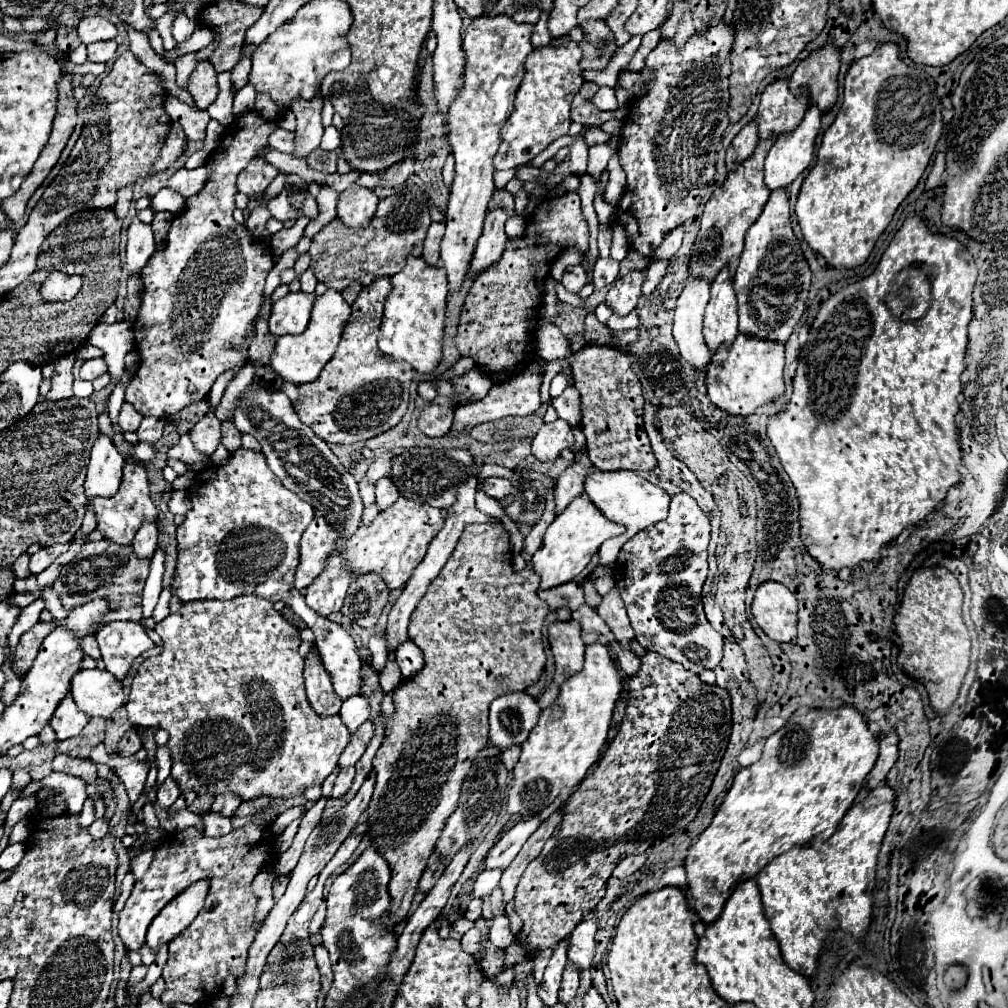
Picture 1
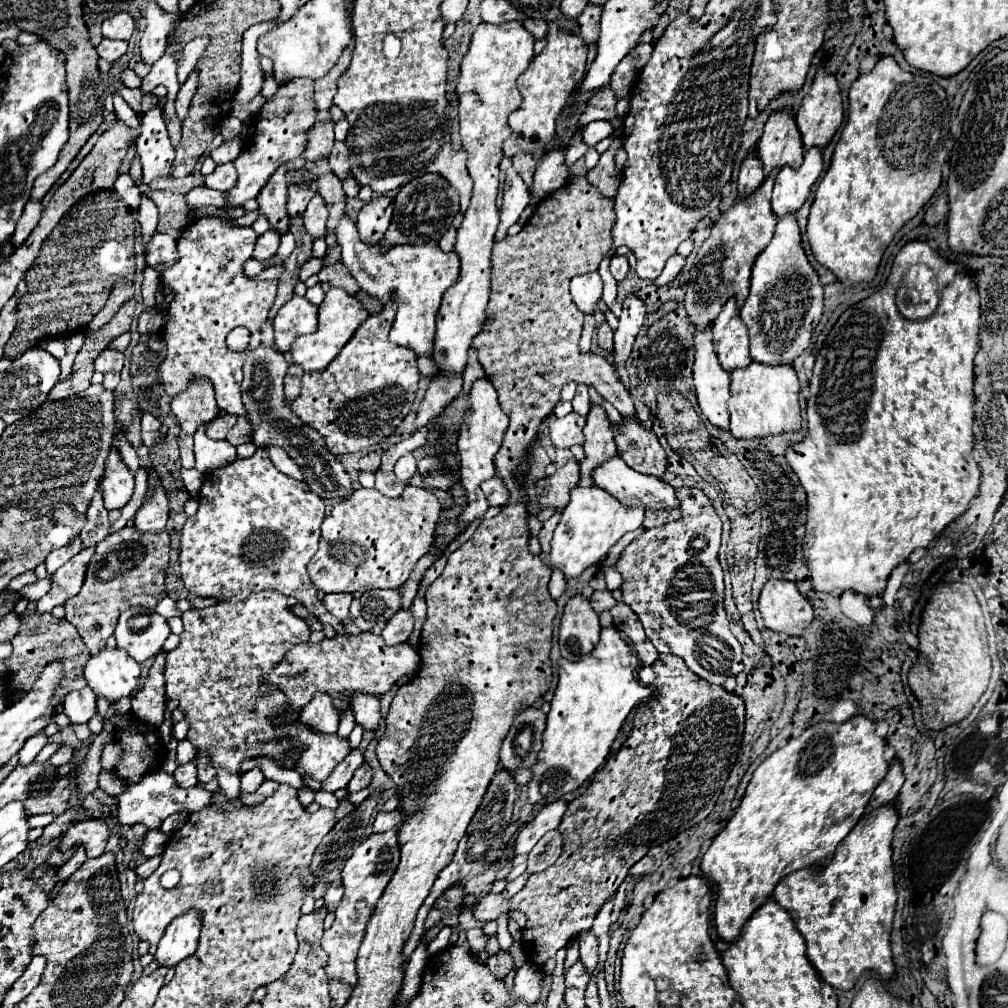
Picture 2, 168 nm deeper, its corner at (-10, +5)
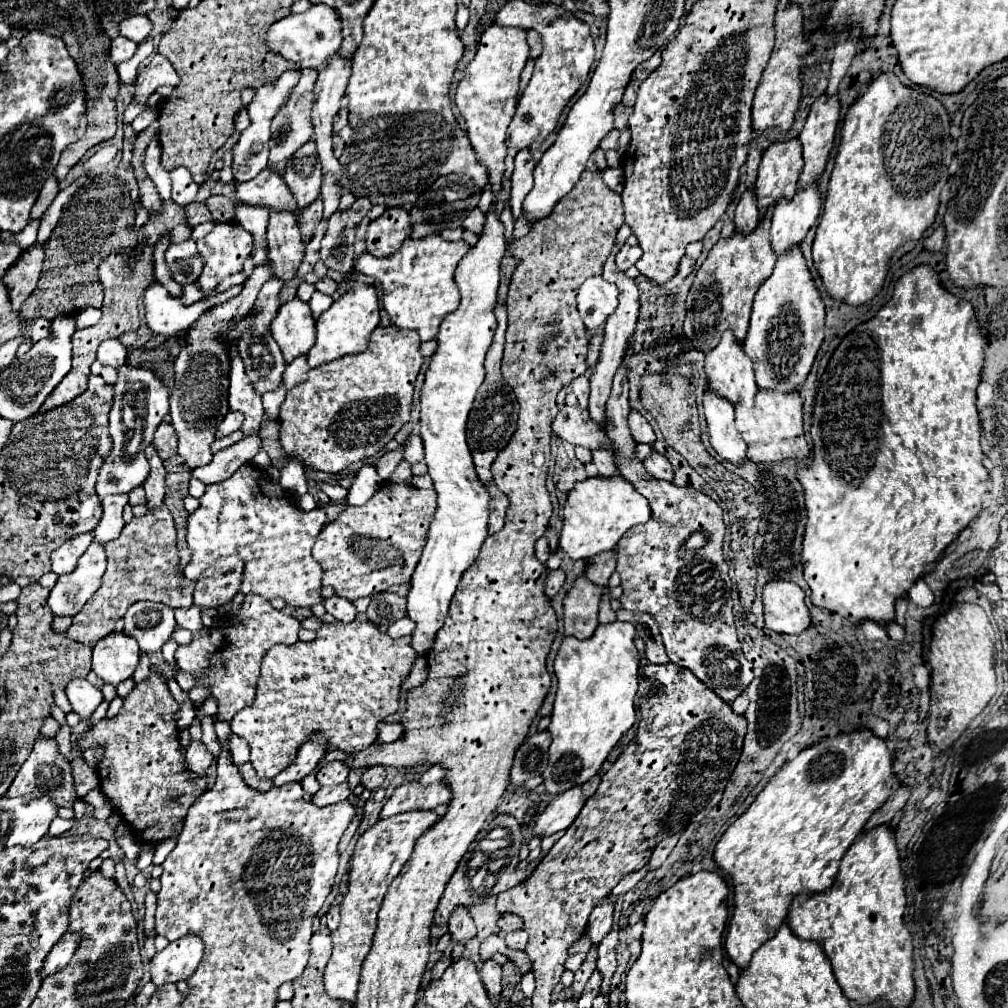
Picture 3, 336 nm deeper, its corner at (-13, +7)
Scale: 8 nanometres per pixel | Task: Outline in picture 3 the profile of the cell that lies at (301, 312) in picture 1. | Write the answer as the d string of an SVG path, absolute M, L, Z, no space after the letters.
M298 297L282 303L278 315L272 319L272 335L282 349L286 363L306 355L316 341L316 321L308 303L300 301Z

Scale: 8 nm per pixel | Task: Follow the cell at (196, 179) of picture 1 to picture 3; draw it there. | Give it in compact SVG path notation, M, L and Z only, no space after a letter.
M266 167L258 177L254 177L248 183L234 181L234 185L236 185L236 197L250 205L268 207L276 211L282 211L282 207L286 207L286 211L294 213L296 217L300 215L300 207L294 195L290 195L290 189L286 187L282 175L274 171L274 167Z

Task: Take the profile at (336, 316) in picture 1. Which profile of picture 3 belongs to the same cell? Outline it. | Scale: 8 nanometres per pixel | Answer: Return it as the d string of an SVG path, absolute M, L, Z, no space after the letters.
M354 283L350 291L340 295L328 311L324 311L316 321L316 343L308 351L310 367L320 367L332 363L346 355L358 355L366 351L370 333L380 325L380 303L374 285Z

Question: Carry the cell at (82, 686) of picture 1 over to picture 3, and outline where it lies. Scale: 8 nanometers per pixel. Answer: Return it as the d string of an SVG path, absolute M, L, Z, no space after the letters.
M112 633L98 641L92 655L92 671L96 671L104 683L118 685L132 677L140 659L140 649L126 633Z

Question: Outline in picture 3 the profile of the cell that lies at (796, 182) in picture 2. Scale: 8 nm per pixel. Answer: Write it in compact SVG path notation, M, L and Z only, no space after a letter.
M818 185L806 187L804 191L796 193L792 201L780 199L780 203L774 207L770 229L774 255L778 257L790 251L790 247L798 247L806 239L810 227L814 227L818 215L820 215Z

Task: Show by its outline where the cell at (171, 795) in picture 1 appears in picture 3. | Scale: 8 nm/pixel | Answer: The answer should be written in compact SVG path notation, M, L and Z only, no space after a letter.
M190 741L188 749L186 749L186 763L188 763L188 769L198 773L198 775L204 775L208 771L208 767L212 765L212 753L206 749L206 745L202 741Z

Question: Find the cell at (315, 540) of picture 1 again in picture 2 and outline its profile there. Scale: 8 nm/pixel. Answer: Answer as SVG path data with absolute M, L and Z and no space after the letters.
M407 485L405 491L403 491L403 495L401 495L401 497L395 497L395 499L389 499L389 497L381 495L379 491L375 491L375 489L357 489L357 491L353 491L353 495L351 495L349 499L345 499L345 501L339 501L339 503L331 509L331 513L323 519L323 523L321 523L321 533L323 533L323 537L321 537L321 541L319 541L317 553L313 555L313 559L311 559L309 565L307 565L307 573L309 573L309 577L311 577L313 585L315 585L315 589L317 589L317 591L323 591L323 593L355 593L355 591L357 591L357 593L363 593L365 589L399 589L399 587L409 579L409 575L411 575L415 563L417 563L417 561L429 551L429 547L433 545L439 513L441 513L441 505L439 505L437 497L435 497L431 491L421 489L421 487Z

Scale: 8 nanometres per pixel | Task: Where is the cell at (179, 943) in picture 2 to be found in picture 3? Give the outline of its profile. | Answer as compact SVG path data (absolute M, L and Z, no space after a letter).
M186 935L178 941L172 941L164 951L158 951L150 961L152 983L156 987L162 987L166 983L188 981L188 977L196 971L202 955L202 939L194 935Z

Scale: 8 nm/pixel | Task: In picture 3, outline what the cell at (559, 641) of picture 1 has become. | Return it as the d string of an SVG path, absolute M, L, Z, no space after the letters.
M582 573L564 599L564 627L566 635L574 635L576 639L592 637L598 627L598 605L602 597L602 587L594 585Z

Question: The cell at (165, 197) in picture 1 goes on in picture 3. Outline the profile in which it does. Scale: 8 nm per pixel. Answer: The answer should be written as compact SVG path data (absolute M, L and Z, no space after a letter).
M238 205L236 207L236 221L252 233L254 237L254 249L252 249L252 259L254 265L264 263L268 257L268 247L266 247L266 227L268 227L268 209L266 207L254 207L254 205Z

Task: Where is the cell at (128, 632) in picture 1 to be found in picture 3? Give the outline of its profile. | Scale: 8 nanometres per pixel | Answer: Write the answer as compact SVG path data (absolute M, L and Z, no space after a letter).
M138 601L124 615L124 633L134 637L144 653L156 653L176 629L174 609L154 601Z

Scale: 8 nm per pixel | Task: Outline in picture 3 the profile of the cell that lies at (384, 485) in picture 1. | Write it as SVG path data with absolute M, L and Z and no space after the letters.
M412 433L412 435L408 437L408 441L404 443L404 459L406 459L408 463L412 463L412 465L424 459L422 439L420 439L420 435L418 435L418 433Z

